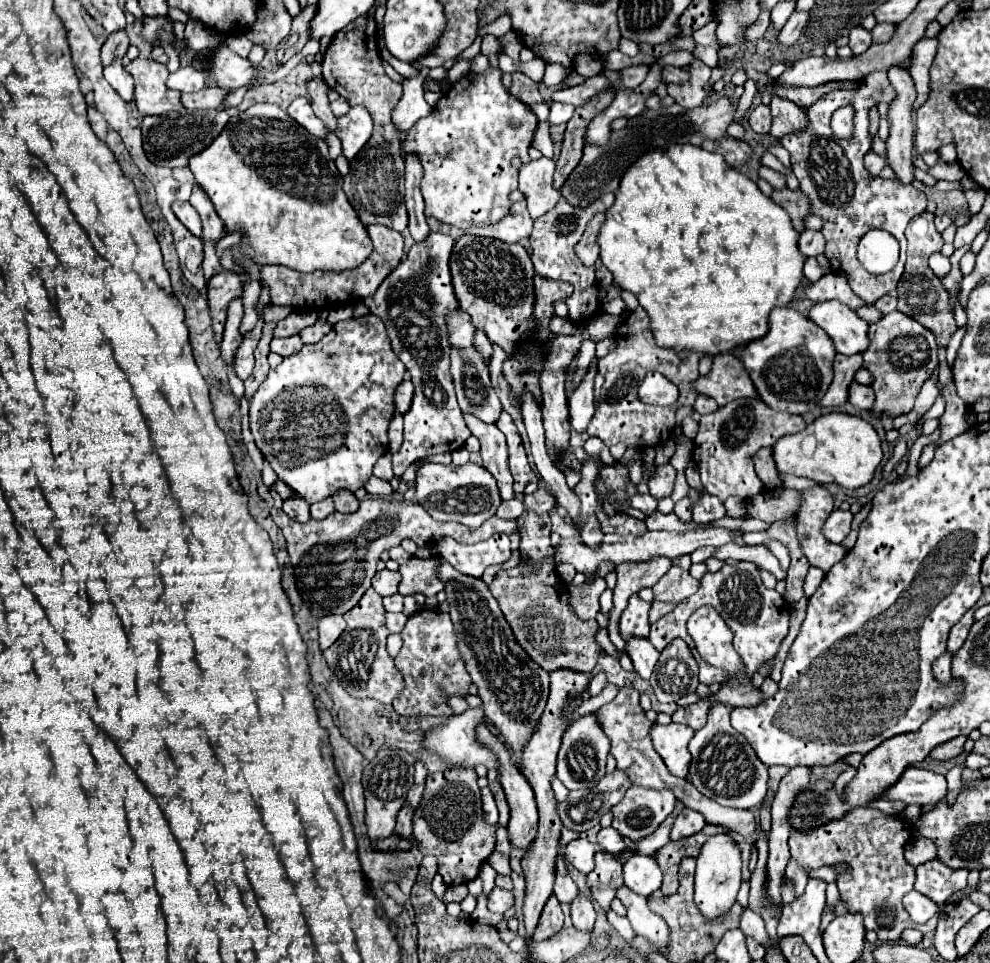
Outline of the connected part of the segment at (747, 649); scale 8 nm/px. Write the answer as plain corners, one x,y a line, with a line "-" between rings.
737,562
737,564
725,564
721,570
717,572
707,572
699,582
699,590
697,594
693,594
691,598
687,598
685,602
677,604
669,614
665,614
663,618
659,618
655,624
651,624
651,634
649,640
651,644
661,652
673,638
683,638
689,648
693,650
695,660
699,662
699,680
703,684
713,684
713,682
723,682
721,680
721,672
703,662
701,656
697,654
693,638
689,638
687,632
687,620
689,616
701,608
701,606
713,606
721,618
727,622
727,626
735,632
735,650
739,652
739,656
745,662
745,668
749,674
753,674
761,662
773,658
781,646
781,640
787,636
789,632
789,606
787,600
777,592
777,590
767,590
761,582
761,568
753,562

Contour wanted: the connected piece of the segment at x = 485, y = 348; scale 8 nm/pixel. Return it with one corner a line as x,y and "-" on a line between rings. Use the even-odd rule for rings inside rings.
477,330
475,334
477,334
477,336
475,336
477,350
483,354
483,358
485,358
485,360
489,360
489,356
491,356
491,342
489,342
489,338
487,338
481,330

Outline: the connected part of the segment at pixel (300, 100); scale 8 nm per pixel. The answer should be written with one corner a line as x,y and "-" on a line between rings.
297,96
291,106
287,108
289,116
295,118
297,124
301,124
305,130
309,130
313,136
321,138
323,140
323,134
327,132
325,124
313,114
313,108
309,106
309,98
303,98
303,96

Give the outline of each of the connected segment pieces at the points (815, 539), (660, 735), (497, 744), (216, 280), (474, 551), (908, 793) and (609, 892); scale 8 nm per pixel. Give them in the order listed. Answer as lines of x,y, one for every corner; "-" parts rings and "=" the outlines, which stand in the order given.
817,486
803,490
803,506
797,514
797,534
803,554
811,566
821,568
823,572
833,568
847,554
847,548
843,544
833,544
823,536
823,524
831,510
833,498
825,488
=
655,722
651,726
649,736
653,740
657,754
667,764
669,772
679,778
685,778
689,772
689,762
691,762
687,744
693,738
693,730
689,730
689,726
681,726
677,722
671,722
665,726
=
479,724
477,726
477,740
481,744
485,744
497,758
497,770
499,770
499,782
505,790
505,796
507,796
507,802
509,802
509,808
511,808
511,820
507,824
507,830
509,830
509,840
513,846
519,846
523,850
529,848
529,844
533,842
535,834
537,834
537,806
535,806
535,798
533,798
533,788
529,786
527,778
521,774
519,766
511,760
511,754
507,750
507,746
491,732
491,728
487,724
=
219,272
207,282
207,302
209,302
209,312
211,312
211,326
215,332
215,342
221,342
223,336
223,324
227,316
227,304
233,298
241,296
241,280
233,272
=
493,534
489,540
473,546
461,546
453,538
441,538
435,546
437,554
443,556
453,568
475,578
479,578
487,566
503,564
511,556
507,534
=
911,766
901,774
897,786
891,786
881,794
885,800
905,802
905,804
935,804
937,800
945,798
947,794
947,780
943,774
935,774
931,770
=
603,852
595,854
595,870
587,876
587,886
591,890
591,898
603,908
607,914
611,910
611,902
617,896
617,886
623,884
621,864

